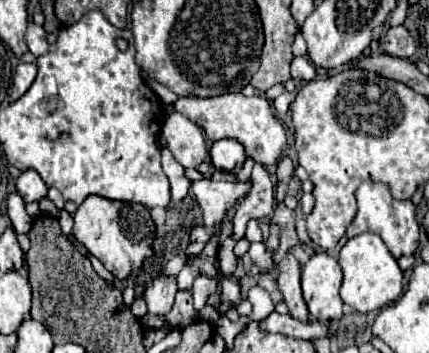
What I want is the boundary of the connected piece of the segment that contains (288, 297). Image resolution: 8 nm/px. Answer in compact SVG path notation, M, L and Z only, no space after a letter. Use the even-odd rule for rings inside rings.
M288 252L278 264L276 264L276 284L278 290L284 296L284 302L290 308L290 314L302 322L308 320L308 308L302 298L300 290L300 264L298 260Z

